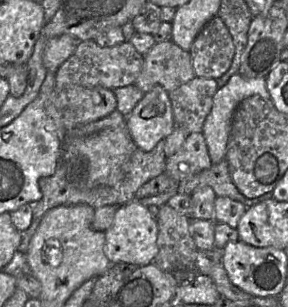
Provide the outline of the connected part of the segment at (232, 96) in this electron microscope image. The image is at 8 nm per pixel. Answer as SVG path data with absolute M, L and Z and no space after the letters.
M237 73L215 93L213 106L202 128L212 164L225 159L233 114L239 103L252 95L271 99L266 77L247 77Z

